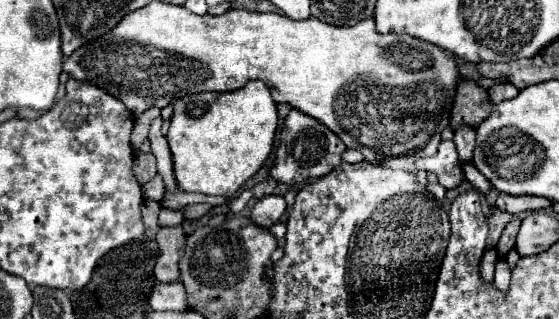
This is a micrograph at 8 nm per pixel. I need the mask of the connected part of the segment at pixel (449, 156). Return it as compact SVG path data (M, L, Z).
M442 142L438 148L438 154L432 158L418 160L416 168L434 172L438 176L438 184L442 184L446 190L458 188L464 180L464 170L458 160L454 142Z

